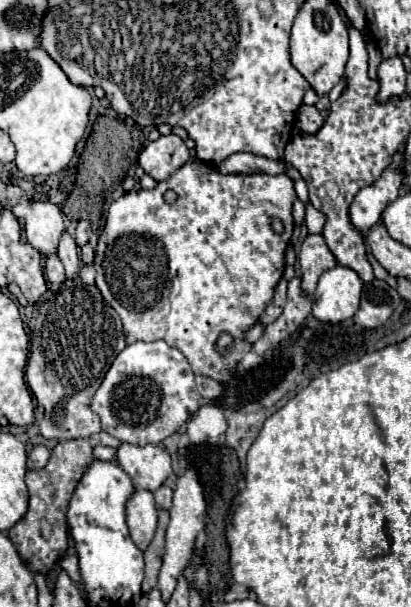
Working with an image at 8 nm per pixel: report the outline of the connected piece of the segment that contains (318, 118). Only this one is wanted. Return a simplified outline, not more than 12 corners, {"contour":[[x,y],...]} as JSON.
{"contour":[[300,106],[296,128],[316,134],[324,116],[316,106]]}

